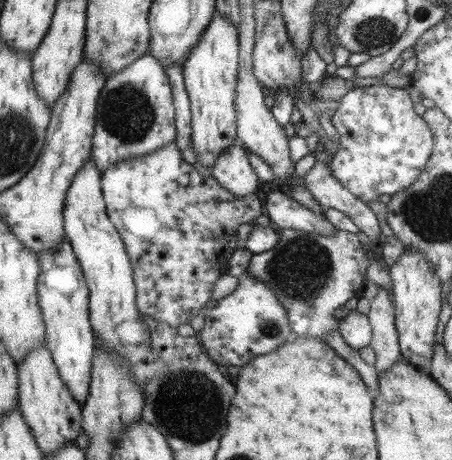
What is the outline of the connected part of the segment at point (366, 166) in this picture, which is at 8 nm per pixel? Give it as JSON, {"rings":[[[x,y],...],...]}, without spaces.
{"rings":[[[383,84],[355,87],[338,100],[339,105],[332,116],[333,126],[339,134],[339,145],[329,166],[331,174],[355,198],[366,204],[379,199],[381,194],[392,196],[412,186],[431,158],[435,145],[433,134],[423,116],[413,109],[413,101],[407,89],[408,86],[397,88]]]}

